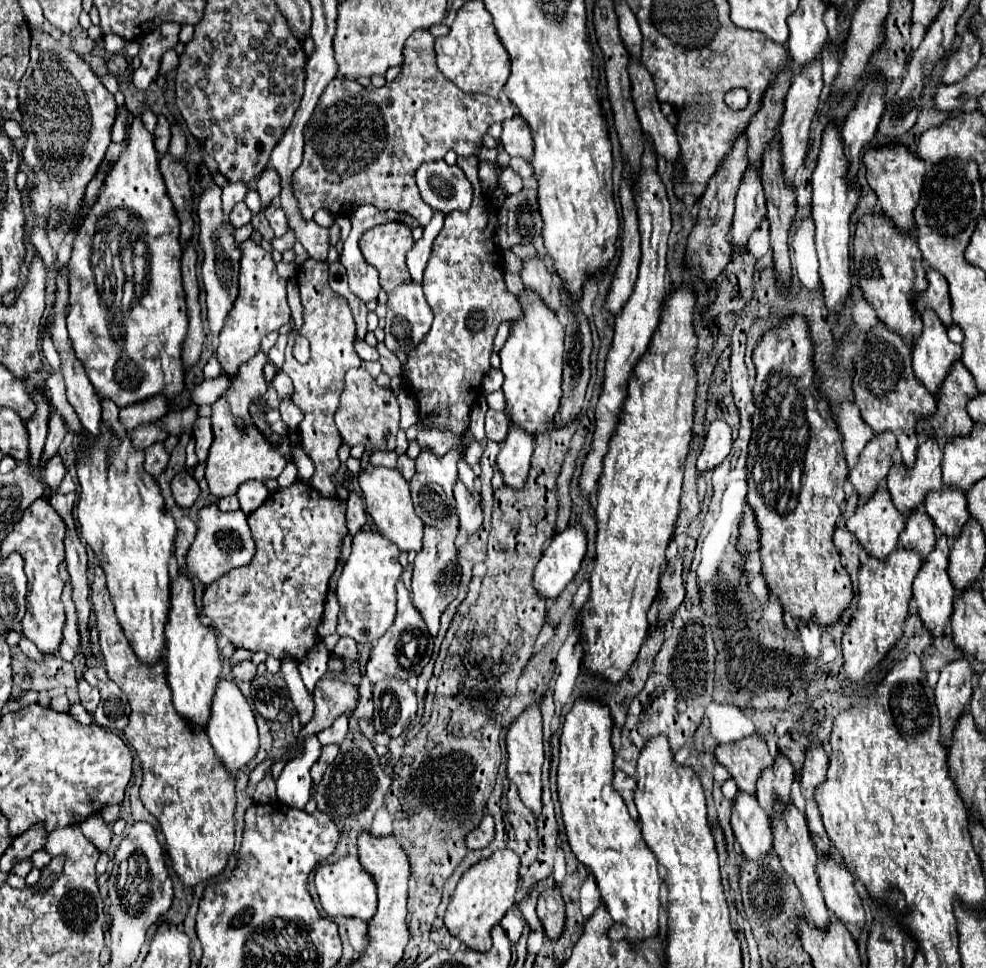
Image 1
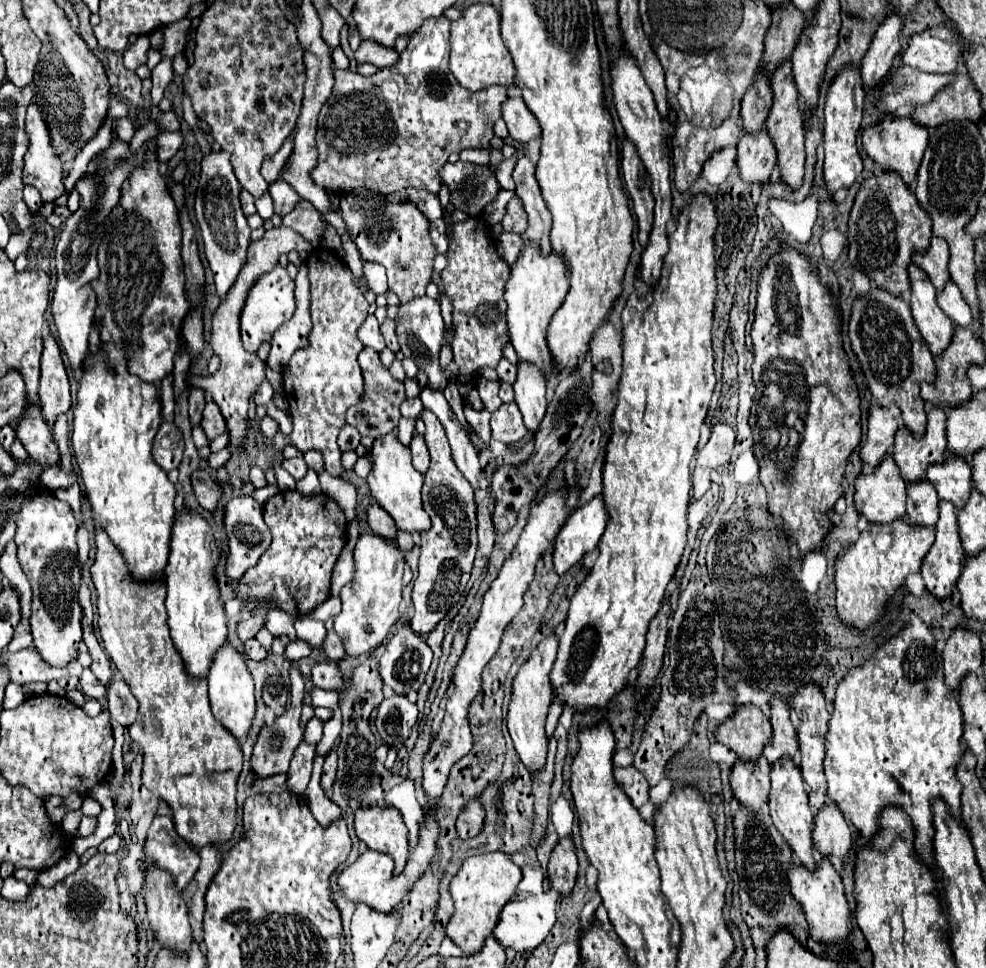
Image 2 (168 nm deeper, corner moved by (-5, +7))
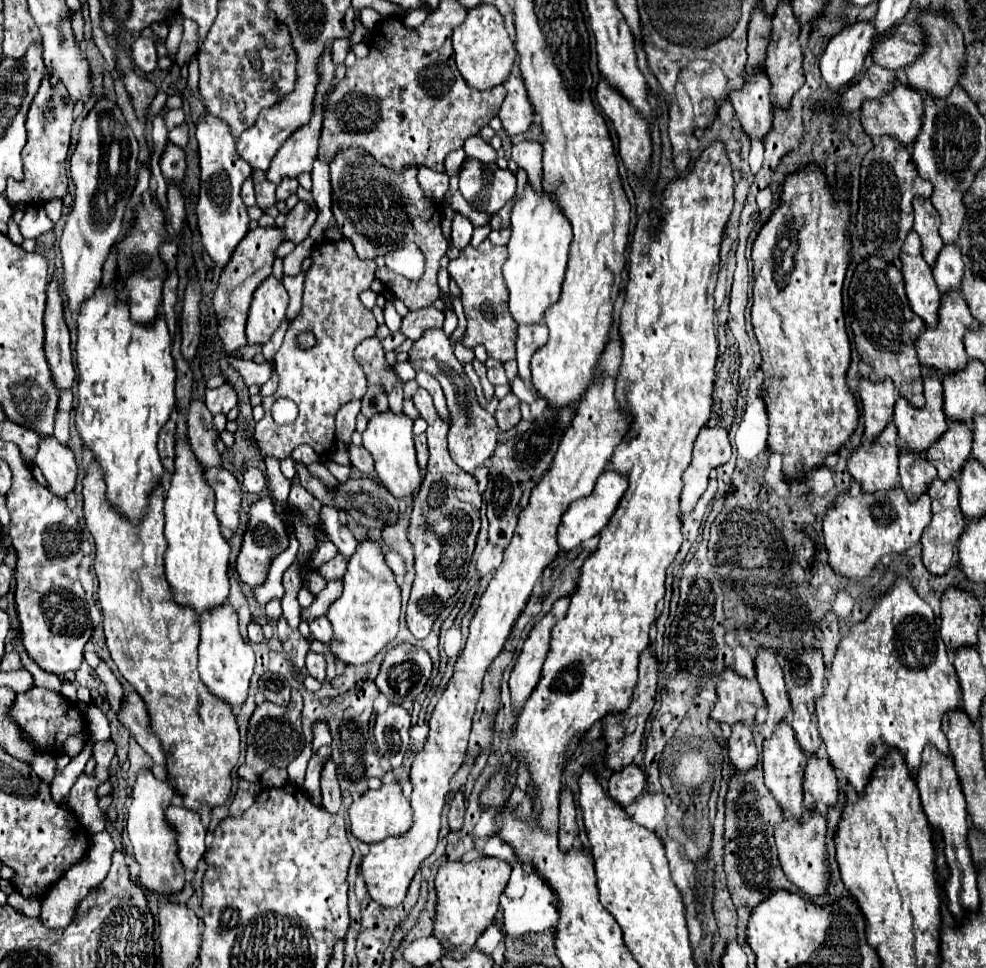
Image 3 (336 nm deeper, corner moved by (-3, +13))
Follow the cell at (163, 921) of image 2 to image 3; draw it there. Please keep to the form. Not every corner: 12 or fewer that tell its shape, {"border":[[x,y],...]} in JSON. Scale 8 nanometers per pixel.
{"border":[[140,770],[126,832],[140,886],[180,894],[184,868],[164,822],[174,788]]}

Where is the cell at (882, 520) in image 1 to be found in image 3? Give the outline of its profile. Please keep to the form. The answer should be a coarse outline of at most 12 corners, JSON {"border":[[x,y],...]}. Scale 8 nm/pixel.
{"border":[[896,426],[850,456],[864,494],[900,486]]}

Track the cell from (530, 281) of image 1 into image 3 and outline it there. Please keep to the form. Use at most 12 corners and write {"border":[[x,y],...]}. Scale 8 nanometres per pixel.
{"border":[[524,140],[512,146],[512,160],[526,170],[540,192],[542,144]]}

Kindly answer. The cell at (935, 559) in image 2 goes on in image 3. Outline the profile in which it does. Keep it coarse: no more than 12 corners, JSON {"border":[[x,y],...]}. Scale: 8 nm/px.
{"border":[[956,480],[928,488],[932,522],[922,534],[930,574],[950,568],[964,520]]}

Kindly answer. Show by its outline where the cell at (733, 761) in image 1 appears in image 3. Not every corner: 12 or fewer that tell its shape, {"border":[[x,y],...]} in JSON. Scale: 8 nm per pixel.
{"border":[[720,674],[716,724],[752,726],[766,706],[756,680]]}

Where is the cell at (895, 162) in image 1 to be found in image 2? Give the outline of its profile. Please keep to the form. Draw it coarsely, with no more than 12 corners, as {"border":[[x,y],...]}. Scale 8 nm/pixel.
{"border":[[908,116],[862,132],[866,154],[910,186],[928,130]]}

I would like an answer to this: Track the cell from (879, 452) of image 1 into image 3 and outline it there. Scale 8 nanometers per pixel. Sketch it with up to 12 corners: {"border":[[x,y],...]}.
{"border":[[860,380],[866,440],[892,420],[898,390],[890,380]]}

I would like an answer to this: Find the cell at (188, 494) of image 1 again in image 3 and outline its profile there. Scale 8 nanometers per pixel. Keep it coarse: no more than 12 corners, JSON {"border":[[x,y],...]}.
{"border":[[204,468],[216,494],[216,516],[238,528],[242,490],[226,468]]}

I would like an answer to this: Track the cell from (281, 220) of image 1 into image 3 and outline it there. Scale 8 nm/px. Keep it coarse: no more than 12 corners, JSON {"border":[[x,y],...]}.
{"border":[[284,178],[276,188],[276,198],[286,200],[296,194],[298,180]]}

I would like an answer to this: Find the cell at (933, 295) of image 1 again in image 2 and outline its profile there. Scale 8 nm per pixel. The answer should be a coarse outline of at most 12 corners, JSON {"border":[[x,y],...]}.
{"border":[[932,236],[926,252],[914,252],[918,264],[942,290],[948,272],[948,244]]}

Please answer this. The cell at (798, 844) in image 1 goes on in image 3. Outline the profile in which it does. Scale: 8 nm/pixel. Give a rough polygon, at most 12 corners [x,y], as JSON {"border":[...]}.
{"border":[[784,720],[764,742],[764,780],[800,820],[806,758]]}

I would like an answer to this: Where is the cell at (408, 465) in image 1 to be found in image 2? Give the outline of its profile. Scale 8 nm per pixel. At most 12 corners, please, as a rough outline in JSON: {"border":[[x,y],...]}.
{"border":[[422,436],[410,442],[414,468],[424,474],[430,454]]}

